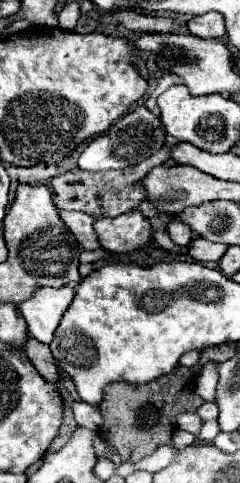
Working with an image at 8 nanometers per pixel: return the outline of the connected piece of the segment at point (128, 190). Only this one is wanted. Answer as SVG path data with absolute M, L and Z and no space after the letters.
M165 144L159 152L155 152L151 158L139 162L137 166L125 168L125 170L107 170L107 172L83 172L83 170L71 170L61 176L55 176L51 180L53 188L53 204L57 210L77 210L93 216L95 220L99 218L111 218L119 216L125 212L131 212L141 206L141 202L147 198L143 178L153 170L153 166L163 164L169 158L169 144Z

